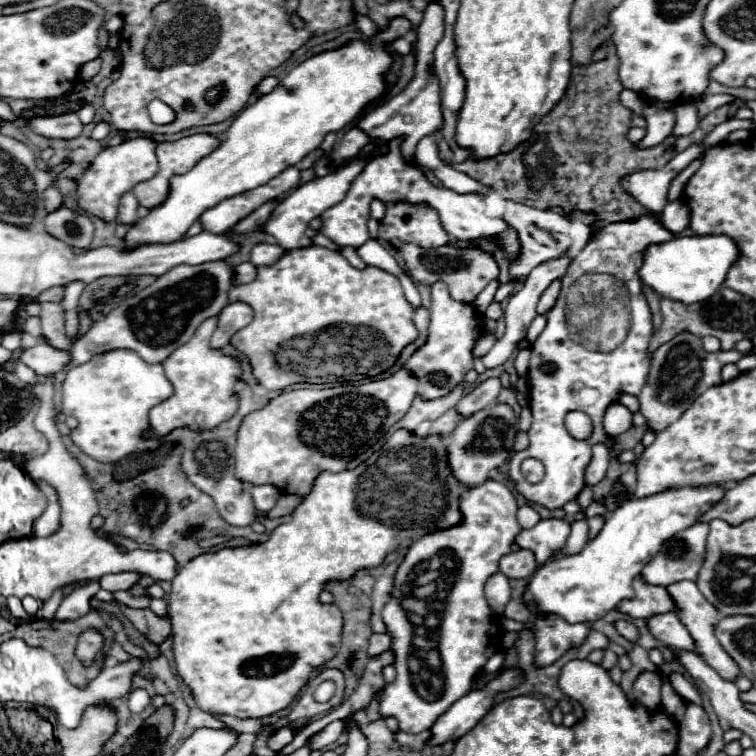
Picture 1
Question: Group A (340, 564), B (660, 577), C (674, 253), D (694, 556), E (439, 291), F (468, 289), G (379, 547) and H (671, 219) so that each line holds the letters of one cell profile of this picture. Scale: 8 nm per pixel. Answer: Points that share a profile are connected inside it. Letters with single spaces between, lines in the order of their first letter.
A G
B D
C
E
F
H

